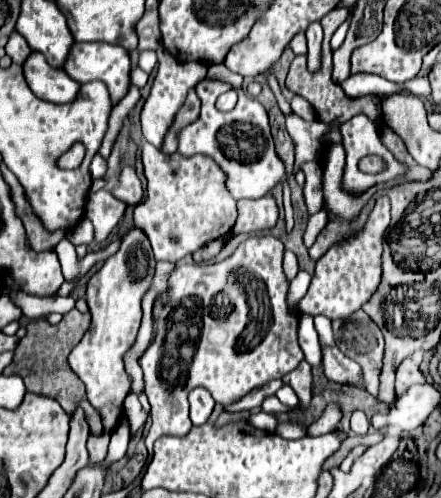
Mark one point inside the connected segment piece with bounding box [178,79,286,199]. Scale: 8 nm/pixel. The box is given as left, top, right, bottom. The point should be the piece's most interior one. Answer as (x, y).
(240, 141)

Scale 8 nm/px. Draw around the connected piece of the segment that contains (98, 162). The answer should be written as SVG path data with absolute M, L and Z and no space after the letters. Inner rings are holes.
M96 153L94 159L92 159L92 165L90 165L90 173L92 173L92 177L94 177L94 179L104 177L106 171L108 171L108 163L106 163L106 159L104 159L100 153Z

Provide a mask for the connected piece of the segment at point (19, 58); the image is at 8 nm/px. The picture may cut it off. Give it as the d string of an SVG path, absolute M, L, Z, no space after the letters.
M12 33L8 45L6 45L6 55L12 57L12 61L16 65L24 65L24 61L28 59L28 55L32 53L32 49L28 47L28 43L24 41L24 37L20 33Z

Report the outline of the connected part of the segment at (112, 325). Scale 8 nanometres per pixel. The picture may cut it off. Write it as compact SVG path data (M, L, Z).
M132 229L122 237L120 251L106 259L100 271L92 275L88 281L86 301L90 307L90 329L84 333L82 341L72 349L68 363L72 371L82 379L86 385L86 399L88 403L100 413L104 433L102 435L90 435L88 437L88 455L90 463L100 463L106 459L110 435L116 429L120 417L124 415L124 399L130 393L128 373L124 373L124 353L132 349L138 329L140 329L140 301L144 299L144 291L148 291L148 285L152 285L156 261L152 257L150 243L146 235L140 229Z

